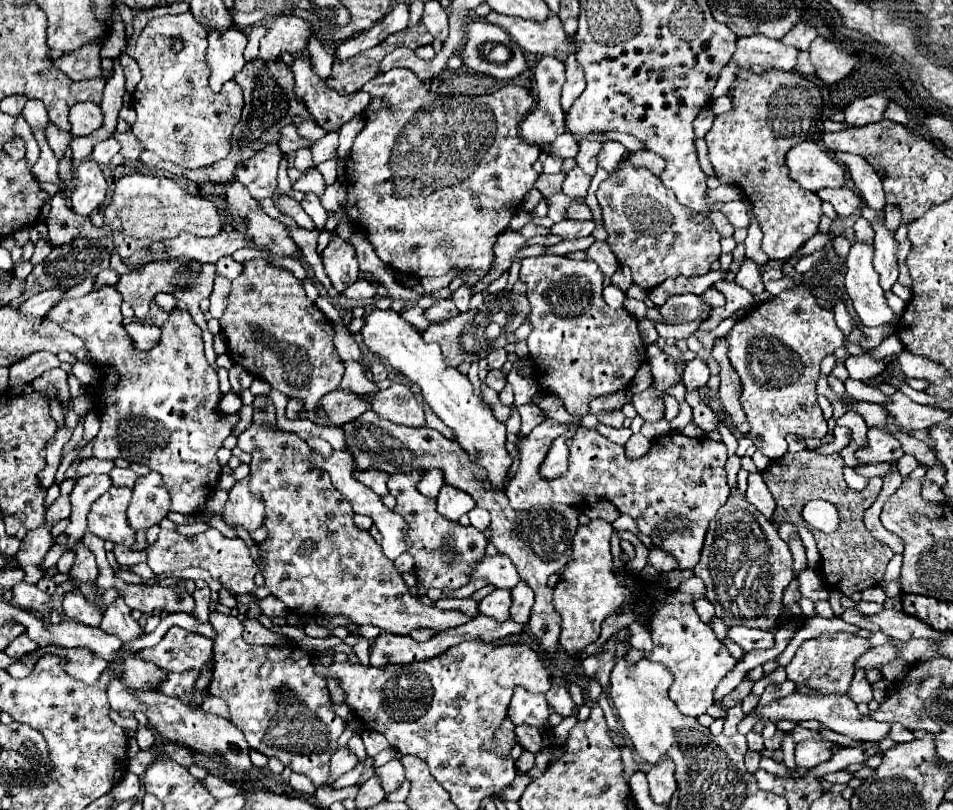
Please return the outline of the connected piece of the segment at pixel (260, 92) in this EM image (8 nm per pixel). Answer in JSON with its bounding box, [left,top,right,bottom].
[140,57,314,183]

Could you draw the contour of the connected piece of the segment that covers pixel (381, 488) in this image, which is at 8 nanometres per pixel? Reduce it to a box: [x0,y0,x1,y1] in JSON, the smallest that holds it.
[354,469,390,497]

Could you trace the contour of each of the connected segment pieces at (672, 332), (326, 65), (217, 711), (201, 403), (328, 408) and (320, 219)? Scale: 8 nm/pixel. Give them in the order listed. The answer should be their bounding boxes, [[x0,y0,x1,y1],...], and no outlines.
[[656,322,696,339],[308,41,332,79],[202,695,230,719],[46,285,238,515],[300,391,370,427],[301,193,328,231]]

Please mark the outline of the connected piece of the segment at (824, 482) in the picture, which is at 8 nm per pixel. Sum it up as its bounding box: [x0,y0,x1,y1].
[762,449,894,597]

